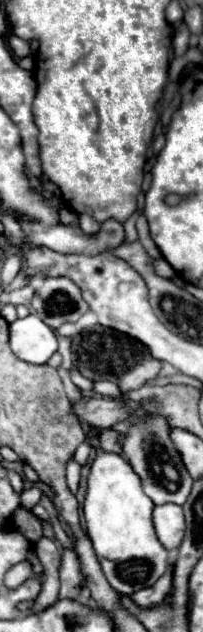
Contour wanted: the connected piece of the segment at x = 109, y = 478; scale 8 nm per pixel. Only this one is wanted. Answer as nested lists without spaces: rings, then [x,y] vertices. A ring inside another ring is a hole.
[[[97,449],[97,457],[87,475],[83,515],[87,535],[103,573],[111,587],[121,595],[133,595],[143,587],[151,587],[167,571],[169,553],[155,535],[153,507],[155,503],[145,495],[141,479],[133,467],[121,455]]]

